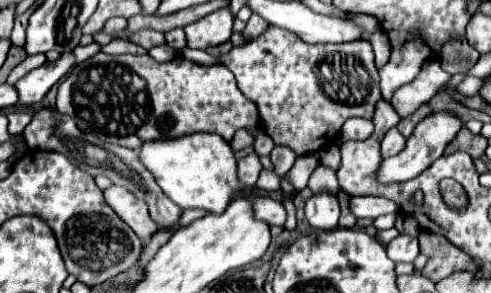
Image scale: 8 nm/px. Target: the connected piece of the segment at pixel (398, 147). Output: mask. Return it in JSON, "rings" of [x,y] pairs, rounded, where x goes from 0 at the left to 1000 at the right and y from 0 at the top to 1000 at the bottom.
{"rings":[[[794,437],[778,478],[778,532],[794,539],[807,532],[811,519],[819,519],[827,498],[827,471],[815,457],[811,437]]]}

